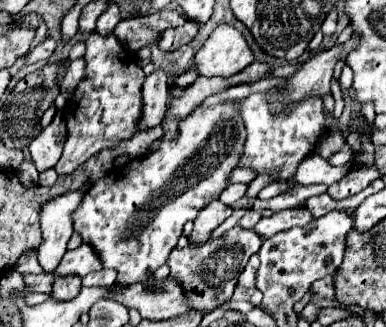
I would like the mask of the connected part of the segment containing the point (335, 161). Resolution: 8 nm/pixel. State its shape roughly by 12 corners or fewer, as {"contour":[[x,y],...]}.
{"contour":[[344,145],[328,161],[332,166],[342,166],[352,157],[349,146]]}

